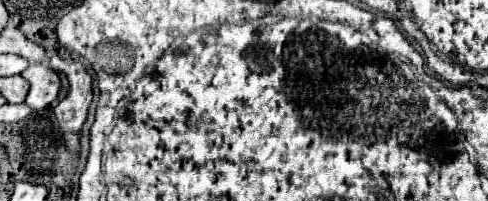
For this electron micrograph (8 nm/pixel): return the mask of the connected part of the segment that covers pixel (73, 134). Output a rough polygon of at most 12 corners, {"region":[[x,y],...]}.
{"region":[[80,61],[68,65],[70,93],[54,113],[72,153],[92,103],[92,75]]}

